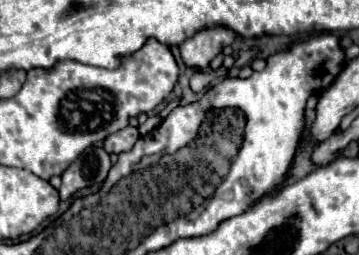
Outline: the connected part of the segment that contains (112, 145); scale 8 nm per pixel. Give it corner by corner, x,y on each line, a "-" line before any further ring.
126,127
126,129
122,129
122,131
118,131
118,133
112,133
106,141
104,141
104,151
106,153
126,153
126,151
130,151
132,147
134,147
134,143
136,143
136,139
138,139
140,135
138,135
138,129
136,127

